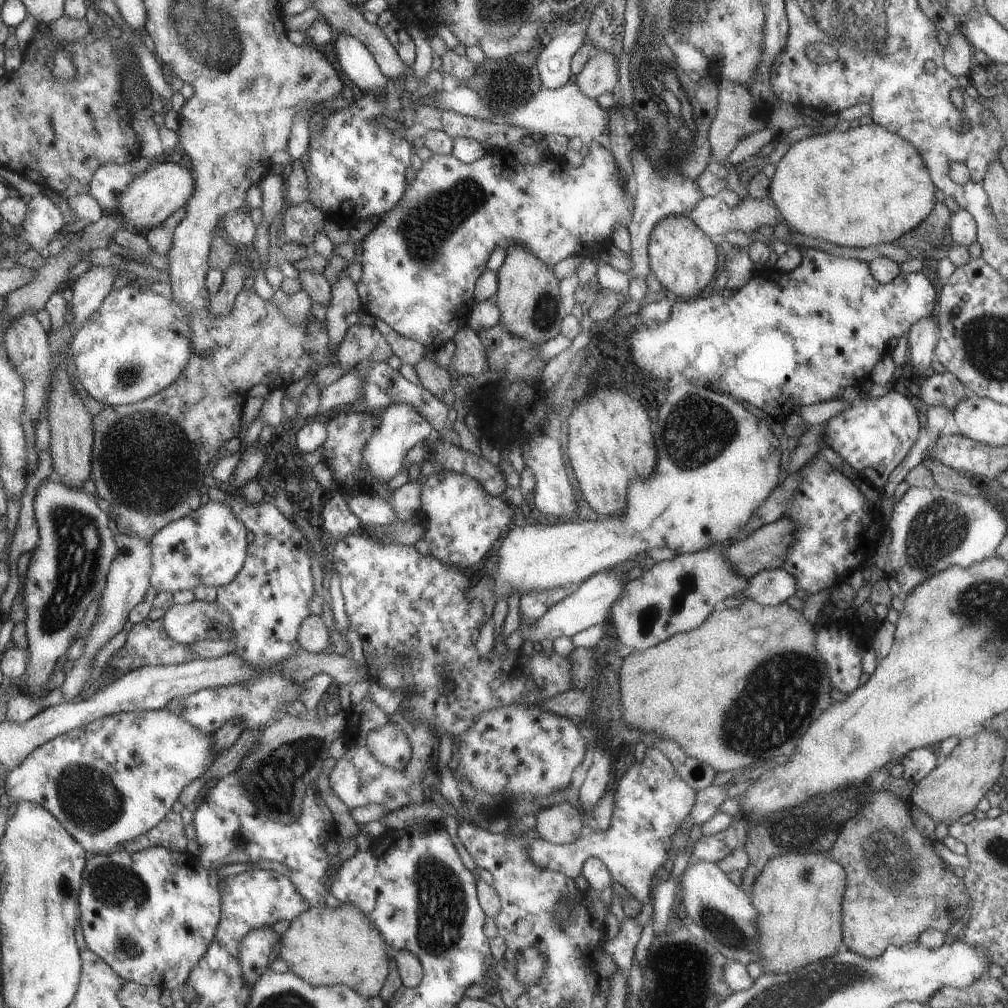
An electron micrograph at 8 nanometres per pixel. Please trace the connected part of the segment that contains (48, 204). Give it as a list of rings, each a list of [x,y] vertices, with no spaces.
[[[39,194],[28,199],[27,218],[22,226],[26,246],[39,252],[58,239],[66,224],[59,206],[51,198]]]

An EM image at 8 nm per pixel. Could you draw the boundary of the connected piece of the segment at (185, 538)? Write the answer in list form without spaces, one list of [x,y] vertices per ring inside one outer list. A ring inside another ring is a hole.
[[[213,500],[205,502],[187,516],[169,522],[149,540],[149,586],[156,593],[173,593],[193,590],[199,585],[215,588],[228,585],[244,566],[245,528],[223,502]]]

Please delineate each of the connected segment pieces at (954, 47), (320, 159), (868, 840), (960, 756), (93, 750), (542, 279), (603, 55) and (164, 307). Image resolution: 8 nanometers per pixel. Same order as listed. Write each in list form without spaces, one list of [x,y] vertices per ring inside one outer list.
[[[955,32],[951,34],[951,38],[944,37],[945,39],[945,52],[944,52],[944,64],[945,70],[953,76],[961,76],[970,73],[973,68],[972,60],[972,48],[969,46],[969,42],[965,40],[963,33]]]
[[[387,80],[381,96],[385,98],[375,98],[371,94],[358,93],[357,90],[354,101],[349,107],[341,110],[335,109],[323,121],[324,126],[319,131],[309,132],[308,167],[305,167],[305,176],[307,177],[308,196],[307,202],[321,210],[324,214],[324,220],[335,222],[347,230],[359,225],[366,219],[372,219],[373,216],[380,217],[394,209],[403,195],[403,174],[405,168],[409,166],[411,158],[411,148],[407,140],[399,140],[399,136],[391,134],[391,130],[378,123],[367,124],[366,120],[371,120],[378,115],[383,115],[389,120],[397,116],[401,110],[401,96],[403,96],[403,86],[399,82]]]
[[[886,790],[877,791],[841,825],[827,854],[848,874],[849,890],[844,902],[846,913],[842,920],[844,948],[865,958],[875,958],[889,945],[915,944],[925,929],[937,929],[946,934],[947,928],[955,924],[955,920],[961,921],[961,916],[967,911],[967,902],[970,902],[967,900],[968,890],[963,880],[953,876],[949,865],[935,855],[932,843],[927,842],[911,824],[907,802]]]
[[[982,729],[980,732],[967,738],[958,740],[956,745],[947,753],[941,764],[935,765],[919,782],[912,785],[910,801],[917,808],[929,815],[935,824],[944,822],[947,826],[958,818],[972,812],[981,797],[995,784],[997,777],[1002,774],[1002,762],[1006,754],[1006,740],[1003,735],[991,729]]]
[[[166,708],[117,713],[59,734],[33,750],[21,766],[6,773],[7,799],[12,805],[17,801],[41,804],[89,855],[111,853],[159,824],[179,792],[209,769],[216,756],[211,750],[211,738]]]
[[[515,244],[507,248],[505,260],[496,273],[497,291],[493,298],[499,310],[498,322],[505,326],[509,334],[521,336],[537,348],[560,334],[561,320],[567,312],[561,307],[561,296],[557,296],[557,278],[551,268]]]
[[[599,52],[585,62],[574,84],[583,96],[595,100],[604,92],[613,92],[620,73],[622,69],[615,68],[615,58],[607,52]]]
[[[130,281],[123,288],[117,288],[105,298],[105,301],[91,316],[83,322],[72,337],[71,353],[77,362],[79,380],[89,396],[103,405],[125,405],[135,403],[164,390],[179,376],[189,360],[189,338],[187,334],[187,316],[175,304],[151,290],[137,290],[137,283]]]

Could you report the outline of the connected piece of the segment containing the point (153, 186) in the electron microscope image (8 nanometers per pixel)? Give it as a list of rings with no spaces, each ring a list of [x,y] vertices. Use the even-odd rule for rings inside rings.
[[[162,159],[150,161],[143,172],[135,174],[129,180],[125,192],[119,196],[119,207],[116,213],[121,214],[123,222],[134,231],[146,231],[161,226],[162,222],[178,208],[185,207],[192,197],[194,185],[192,174],[189,174],[185,168],[181,168],[179,164]]]

